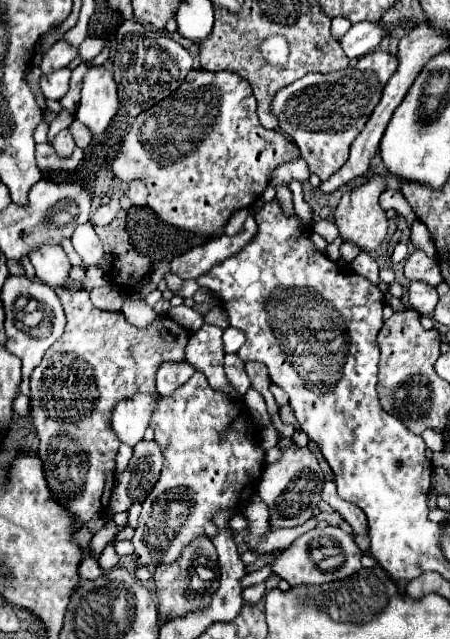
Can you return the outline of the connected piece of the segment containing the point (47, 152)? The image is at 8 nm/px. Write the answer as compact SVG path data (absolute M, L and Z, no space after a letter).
M49 143L36 144L36 163L41 171L75 170L77 163L81 161L83 151L75 147L75 151L69 157L59 157Z

